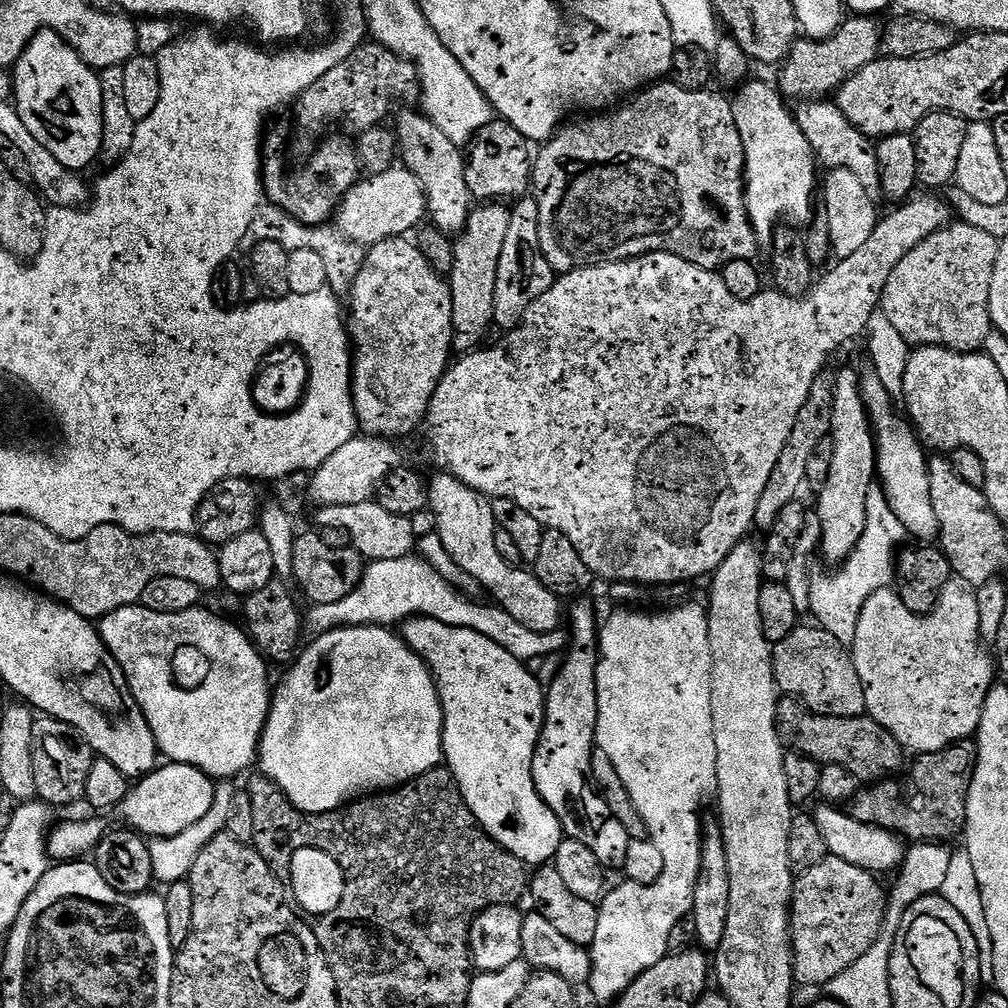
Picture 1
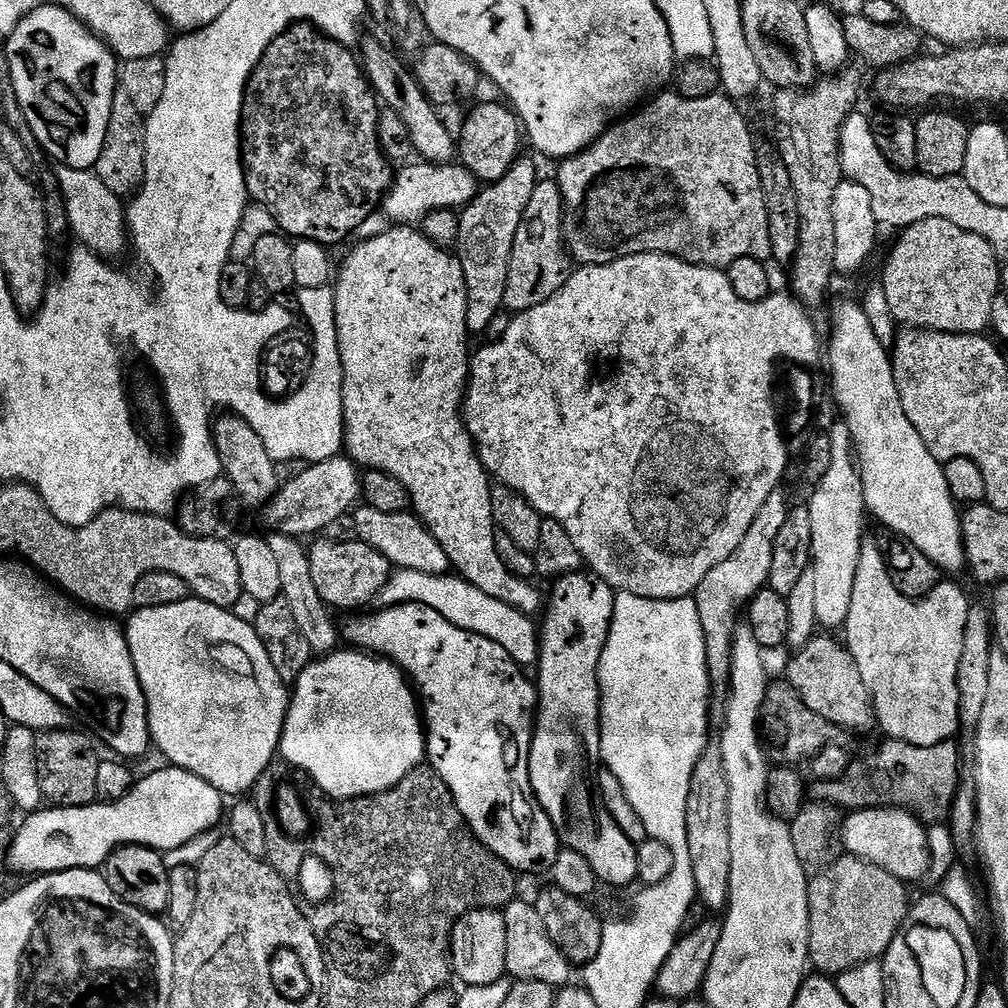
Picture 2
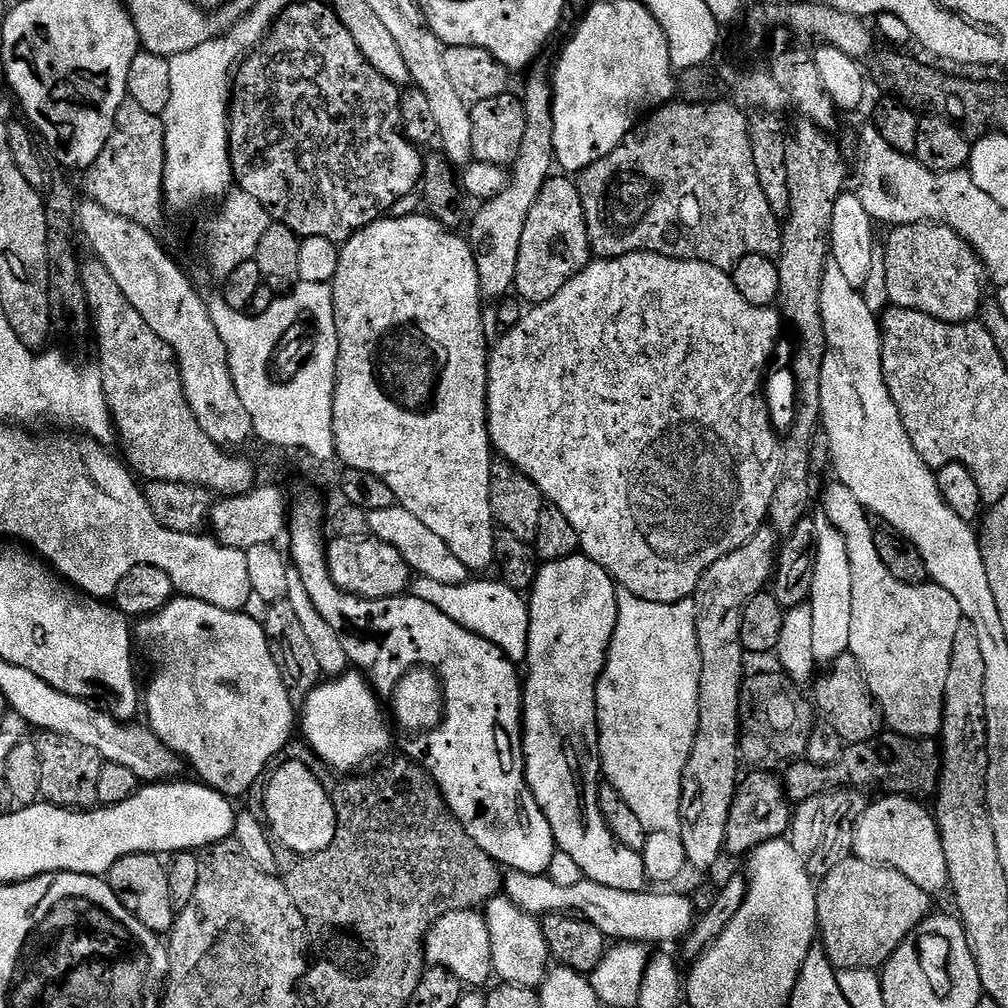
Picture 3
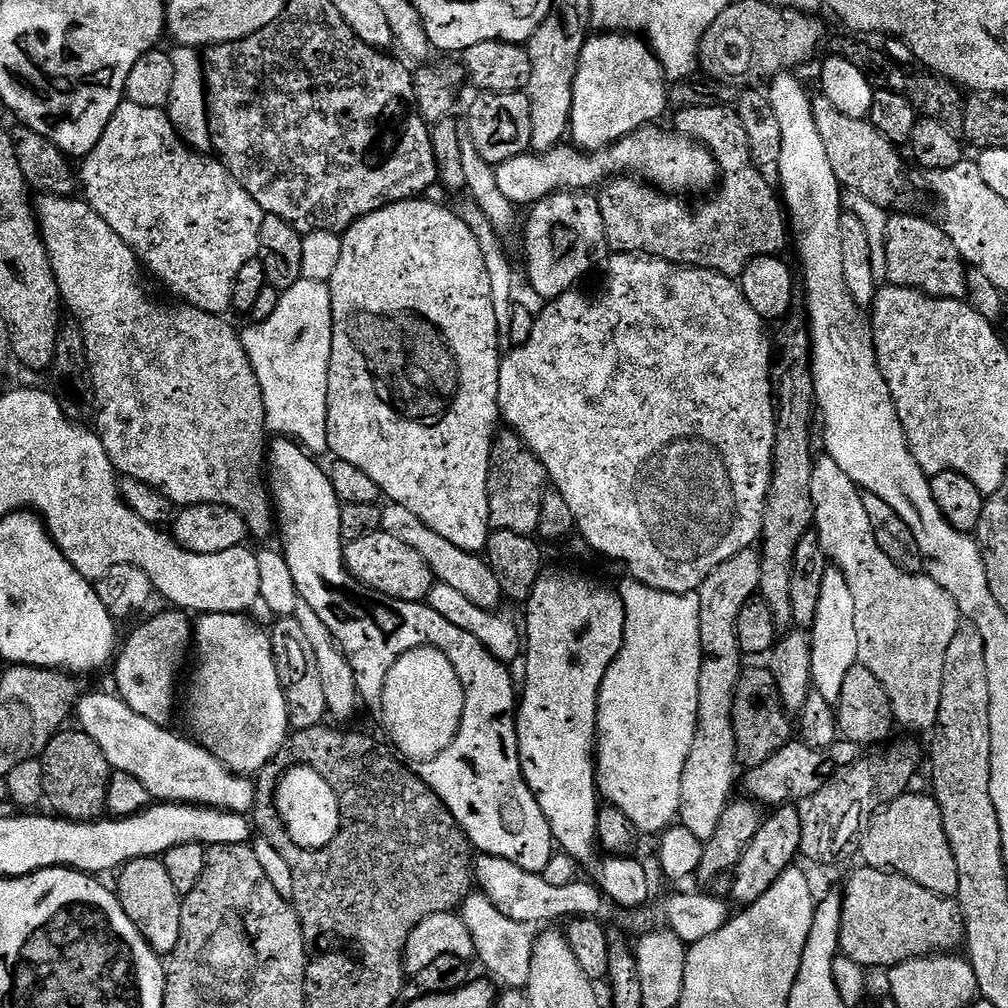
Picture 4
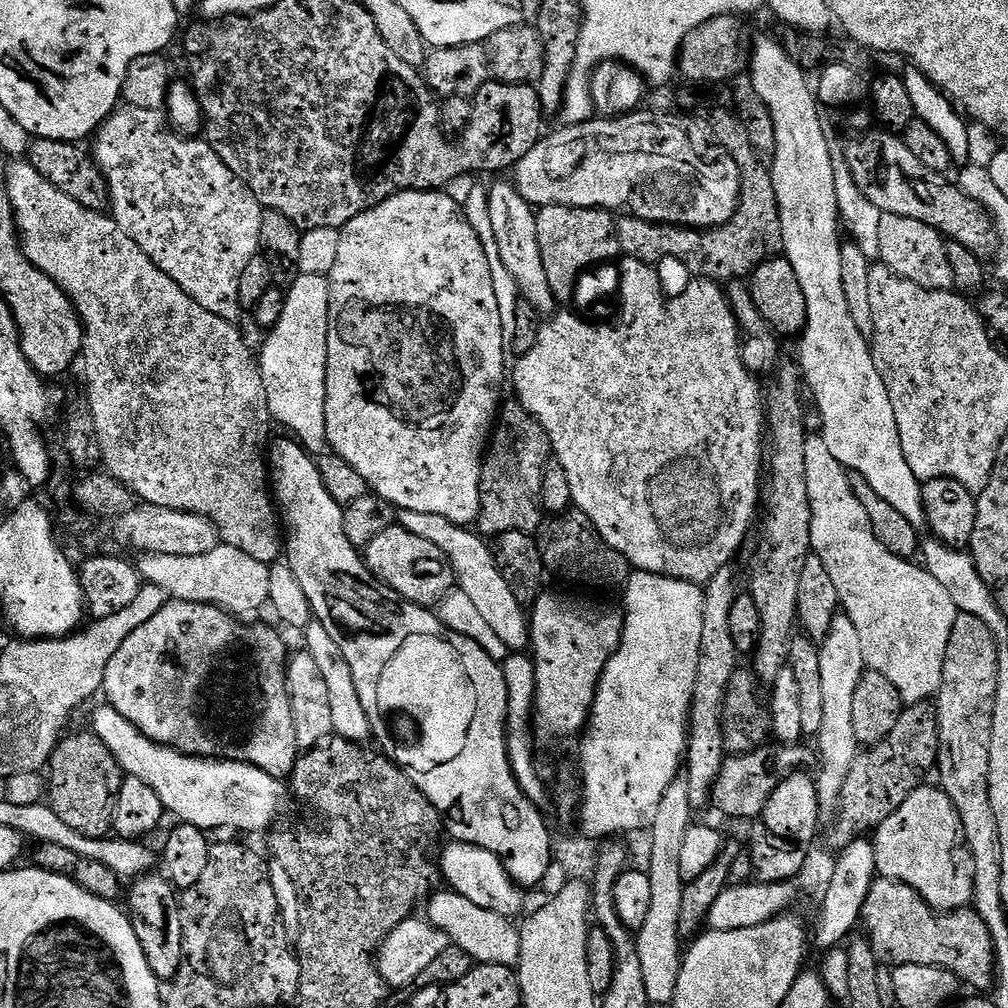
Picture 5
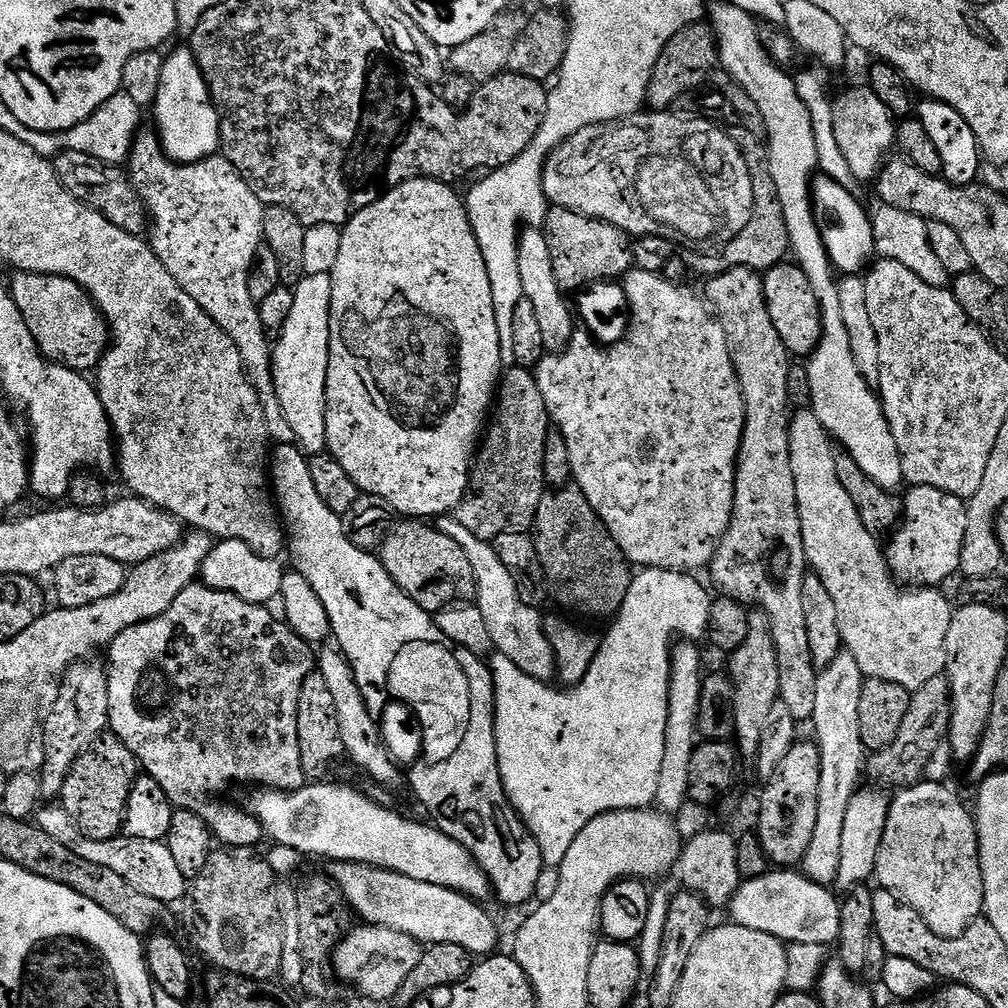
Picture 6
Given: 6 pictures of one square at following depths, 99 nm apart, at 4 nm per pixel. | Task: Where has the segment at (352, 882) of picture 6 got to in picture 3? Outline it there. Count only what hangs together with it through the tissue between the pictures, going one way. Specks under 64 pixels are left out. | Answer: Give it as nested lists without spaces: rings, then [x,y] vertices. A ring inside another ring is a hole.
[[[498,895],[489,900],[482,912],[490,930],[492,971],[506,984],[536,988],[544,983],[550,971],[550,953],[541,921],[524,912],[509,896]]]

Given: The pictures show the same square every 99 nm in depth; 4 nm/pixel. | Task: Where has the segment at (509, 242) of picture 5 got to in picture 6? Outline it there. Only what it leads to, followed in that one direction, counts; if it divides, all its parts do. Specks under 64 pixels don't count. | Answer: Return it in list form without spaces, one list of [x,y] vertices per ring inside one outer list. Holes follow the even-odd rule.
[[[528,226],[520,234],[519,266],[524,286],[524,299],[534,304],[539,325],[542,326],[542,342],[549,353],[560,352],[572,341],[578,330],[574,318],[574,308],[564,295],[560,279],[556,276],[556,266],[548,245],[548,237],[536,226]]]

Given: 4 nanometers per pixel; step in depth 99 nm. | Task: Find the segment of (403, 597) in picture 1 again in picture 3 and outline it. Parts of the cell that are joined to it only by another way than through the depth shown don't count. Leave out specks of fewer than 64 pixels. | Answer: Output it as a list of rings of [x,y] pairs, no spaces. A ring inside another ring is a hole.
[[[420,578],[411,585],[410,592],[411,595],[422,598],[422,602],[438,606],[438,610],[442,610],[446,618],[458,622],[458,626],[468,632],[473,632],[486,642],[494,642],[494,646],[498,646],[498,650],[502,650],[513,664],[523,665],[528,659],[529,601],[499,579],[484,579],[488,578],[472,578],[466,584],[443,584]]]

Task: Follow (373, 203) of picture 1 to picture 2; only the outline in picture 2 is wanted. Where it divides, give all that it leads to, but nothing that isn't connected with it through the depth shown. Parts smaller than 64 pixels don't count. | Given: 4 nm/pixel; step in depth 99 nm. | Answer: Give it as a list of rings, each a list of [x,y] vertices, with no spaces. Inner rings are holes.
[[[413,162],[395,173],[392,187],[383,197],[382,209],[397,225],[416,226],[432,212],[463,209],[476,197],[477,191],[476,175],[459,163]]]

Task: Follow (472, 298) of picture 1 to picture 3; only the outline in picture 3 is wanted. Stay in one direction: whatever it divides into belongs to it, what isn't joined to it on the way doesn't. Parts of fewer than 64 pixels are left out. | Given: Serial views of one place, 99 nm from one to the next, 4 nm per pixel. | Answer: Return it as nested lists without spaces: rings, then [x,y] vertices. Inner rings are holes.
[[[536,72],[528,80],[528,85],[524,88],[524,96],[522,95],[522,103],[524,105],[524,113],[526,114],[526,134],[522,138],[522,150],[518,150],[518,158],[510,166],[510,175],[508,177],[508,185],[494,198],[483,201],[479,205],[480,208],[476,212],[476,217],[472,220],[472,225],[466,231],[466,239],[472,246],[472,253],[474,254],[474,262],[478,266],[478,282],[480,283],[480,295],[492,299],[492,302],[499,301],[503,297],[507,297],[513,291],[516,283],[516,271],[518,270],[518,246],[522,246],[522,230],[526,230],[526,218],[530,218],[530,210],[534,206],[534,202],[538,198],[538,194],[542,190],[542,186],[548,181],[548,177],[554,172],[554,153],[552,151],[552,81],[547,75],[544,76],[540,72]]]

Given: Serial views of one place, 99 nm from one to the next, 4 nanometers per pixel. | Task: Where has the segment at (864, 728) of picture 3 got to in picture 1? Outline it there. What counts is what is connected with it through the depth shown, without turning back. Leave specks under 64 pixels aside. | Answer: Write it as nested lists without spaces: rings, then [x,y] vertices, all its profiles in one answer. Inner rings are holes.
[[[797,626],[772,649],[777,689],[785,697],[800,701],[803,708],[823,716],[854,718],[865,715],[868,711],[866,694],[862,690],[862,678],[858,678],[851,651],[825,628],[804,627]]]

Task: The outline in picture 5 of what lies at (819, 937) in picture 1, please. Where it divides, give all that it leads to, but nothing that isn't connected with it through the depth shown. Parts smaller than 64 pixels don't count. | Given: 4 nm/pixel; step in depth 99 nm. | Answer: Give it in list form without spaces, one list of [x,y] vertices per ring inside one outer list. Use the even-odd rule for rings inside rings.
[[[877,878],[870,886],[870,892],[866,894],[862,928],[868,931],[865,932],[866,938],[881,965],[889,965],[892,968],[935,966],[935,968],[945,968],[947,972],[953,972],[961,985],[969,984],[970,987],[980,991],[977,993],[987,993],[993,987],[996,975],[996,951],[992,945],[990,930],[986,930],[986,922],[982,922],[976,909],[971,906],[937,914],[910,886],[898,884],[894,880]]]

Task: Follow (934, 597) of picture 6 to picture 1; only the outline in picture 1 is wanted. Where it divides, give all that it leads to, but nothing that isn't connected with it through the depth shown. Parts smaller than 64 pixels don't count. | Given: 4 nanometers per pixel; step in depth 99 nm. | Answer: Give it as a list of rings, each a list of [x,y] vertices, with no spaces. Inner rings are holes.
[[[948,583],[940,591],[934,610],[926,616],[906,610],[899,591],[891,587],[870,594],[866,606],[862,606],[850,645],[852,661],[858,670],[858,678],[862,678],[862,690],[866,694],[867,715],[878,722],[878,726],[890,730],[900,747],[913,754],[937,752],[975,737],[980,731],[986,694],[998,676],[993,653],[980,647],[984,646],[978,626],[976,594],[963,583]]]

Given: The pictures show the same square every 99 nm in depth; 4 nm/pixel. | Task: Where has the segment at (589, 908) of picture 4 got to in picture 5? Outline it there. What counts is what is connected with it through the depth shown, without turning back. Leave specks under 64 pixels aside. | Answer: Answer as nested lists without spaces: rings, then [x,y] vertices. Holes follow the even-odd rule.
[[[448,842],[444,849],[439,849],[438,872],[451,891],[462,894],[462,898],[470,898],[474,906],[482,906],[482,910],[494,910],[494,914],[502,914],[509,918],[516,915],[524,908],[525,889],[510,878],[503,862],[490,850],[475,848],[473,844]]]

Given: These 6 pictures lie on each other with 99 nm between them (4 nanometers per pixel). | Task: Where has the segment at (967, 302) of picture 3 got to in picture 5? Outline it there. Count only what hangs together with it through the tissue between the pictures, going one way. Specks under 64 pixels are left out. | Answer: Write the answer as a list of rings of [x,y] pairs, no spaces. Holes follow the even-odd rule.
[[[899,214],[881,215],[878,222],[879,263],[886,265],[903,280],[930,291],[951,289],[954,273],[950,270],[950,258],[946,258],[947,249],[945,237],[938,230],[926,226],[926,222],[914,222],[914,218],[901,218]]]

